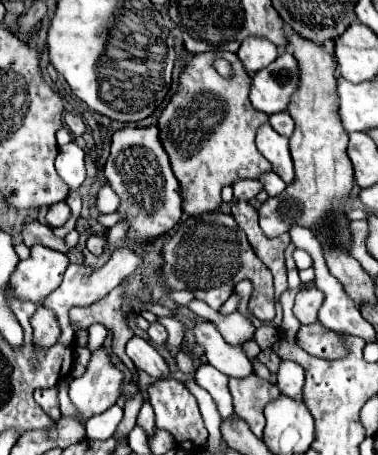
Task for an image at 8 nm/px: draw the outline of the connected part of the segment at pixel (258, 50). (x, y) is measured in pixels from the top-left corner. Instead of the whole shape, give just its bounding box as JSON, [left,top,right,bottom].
[237,37,277,75]

